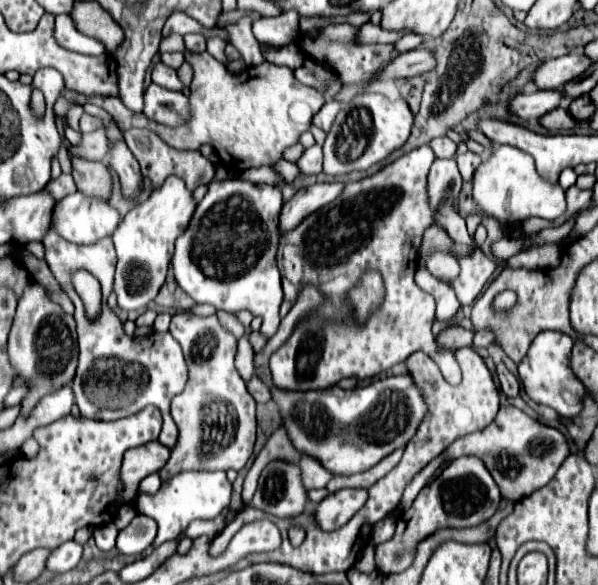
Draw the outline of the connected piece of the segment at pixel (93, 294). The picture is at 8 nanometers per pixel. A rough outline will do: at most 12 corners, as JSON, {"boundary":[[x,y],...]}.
{"boundary":[[86,270],[72,272],[72,288],[94,316],[102,298],[98,280]]}

